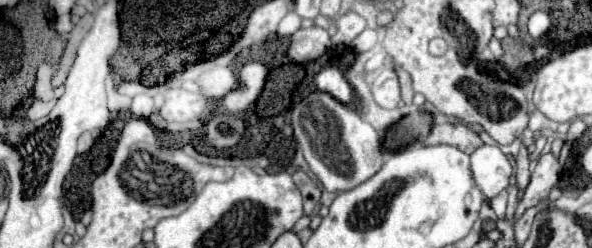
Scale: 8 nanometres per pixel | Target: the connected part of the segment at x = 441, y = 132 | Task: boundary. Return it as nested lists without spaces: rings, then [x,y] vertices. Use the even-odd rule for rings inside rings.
[[[435,124],[425,140],[425,144],[449,144],[465,154],[473,154],[479,146],[483,146],[483,140],[479,134],[475,134],[465,124]]]

